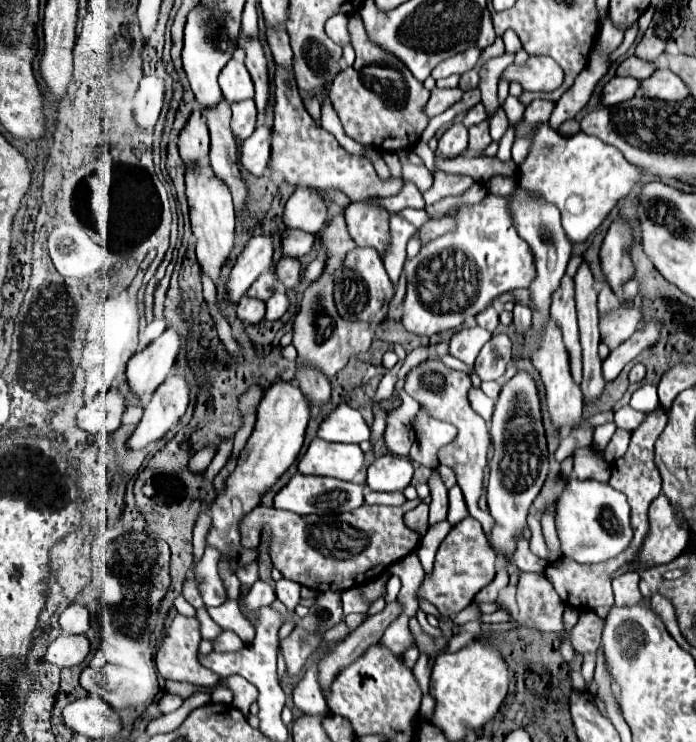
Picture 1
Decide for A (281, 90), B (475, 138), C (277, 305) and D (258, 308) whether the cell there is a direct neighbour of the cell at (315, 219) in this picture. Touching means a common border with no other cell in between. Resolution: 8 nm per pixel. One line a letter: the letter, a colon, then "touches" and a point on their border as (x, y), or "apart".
A: touches (311, 188)
B: apart
C: apart
D: apart

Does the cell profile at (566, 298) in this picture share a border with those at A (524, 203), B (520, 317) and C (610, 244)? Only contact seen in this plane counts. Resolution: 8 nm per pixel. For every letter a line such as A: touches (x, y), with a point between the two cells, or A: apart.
A: touches (553, 294)
B: apart
C: apart

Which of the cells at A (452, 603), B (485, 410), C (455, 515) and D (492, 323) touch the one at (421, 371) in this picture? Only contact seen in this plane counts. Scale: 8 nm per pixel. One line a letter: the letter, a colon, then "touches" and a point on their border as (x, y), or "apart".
A: touches (473, 517)
B: touches (469, 400)
C: touches (463, 498)
D: apart

